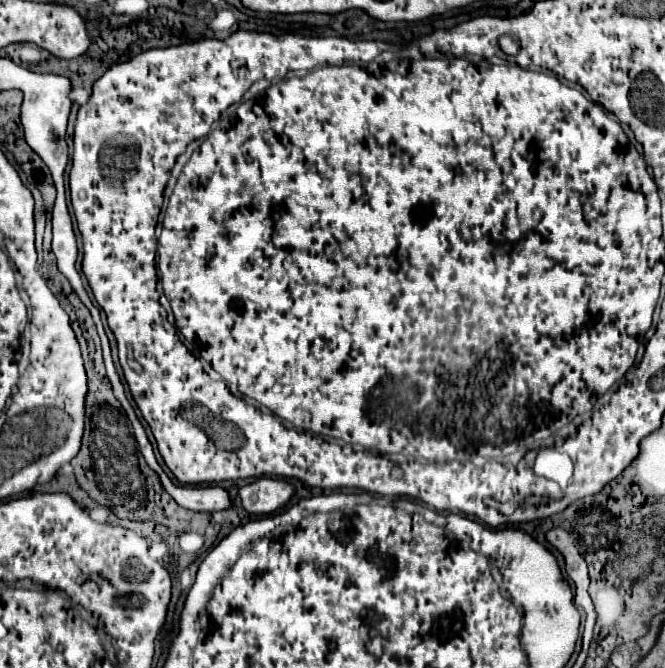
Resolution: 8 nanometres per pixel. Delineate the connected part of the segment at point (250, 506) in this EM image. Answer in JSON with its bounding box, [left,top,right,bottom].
[238,476,294,514]

